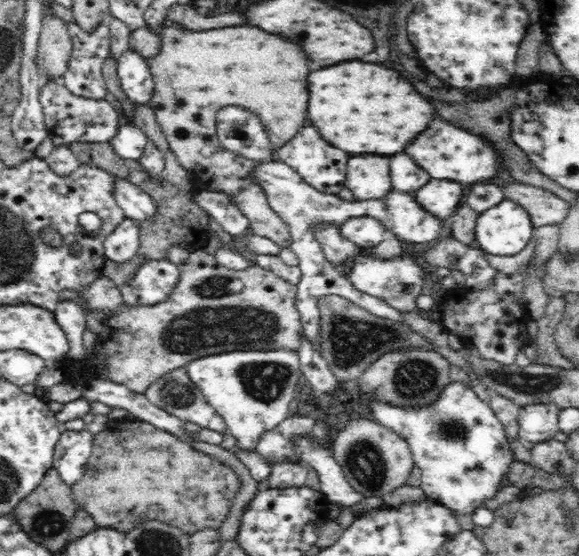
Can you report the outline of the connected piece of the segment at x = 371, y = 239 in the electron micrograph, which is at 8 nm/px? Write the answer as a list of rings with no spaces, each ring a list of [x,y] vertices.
[[[354,217],[350,220],[345,220],[345,223],[338,228],[341,237],[353,242],[360,248],[375,248],[383,241],[383,226],[370,217]]]

